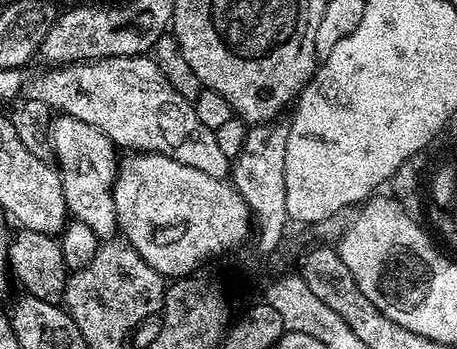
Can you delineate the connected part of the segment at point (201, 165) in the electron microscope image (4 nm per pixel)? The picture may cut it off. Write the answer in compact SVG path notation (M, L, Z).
M148 56L139 58L100 58L97 62L74 62L71 66L44 68L24 86L25 99L33 98L46 104L53 111L68 114L74 120L82 120L94 128L98 128L118 148L128 147L134 152L151 152L170 156L170 160L178 160L178 164L186 164L190 168L198 168L198 172L206 172L206 176L227 179L230 174L230 159L218 148L215 130L206 128L202 120L198 120L195 105L186 99L162 76L155 60Z

